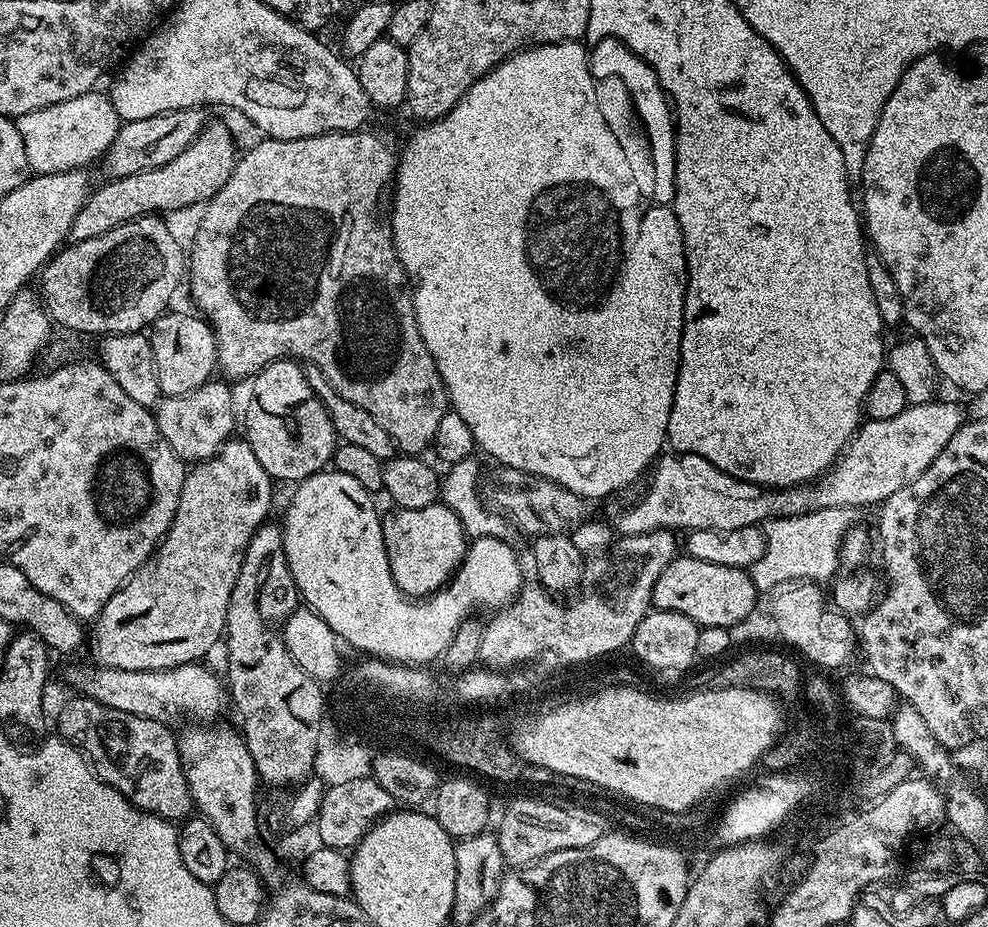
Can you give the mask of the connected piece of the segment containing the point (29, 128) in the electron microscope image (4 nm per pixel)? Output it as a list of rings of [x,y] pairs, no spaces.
[[[93,90],[78,94],[66,102],[54,102],[42,110],[30,110],[30,114],[15,117],[18,134],[22,134],[22,146],[26,146],[28,167],[33,173],[45,176],[69,172],[75,168],[84,170],[101,159],[105,150],[114,142],[122,123],[114,110],[111,95]]]

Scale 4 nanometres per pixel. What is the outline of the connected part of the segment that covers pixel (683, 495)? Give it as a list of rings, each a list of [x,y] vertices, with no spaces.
[[[935,398],[926,404],[909,403],[907,408],[902,410],[902,414],[897,414],[895,418],[885,420],[868,420],[861,423],[855,436],[848,441],[848,447],[840,453],[835,464],[824,473],[823,476],[806,484],[798,484],[795,488],[761,488],[758,484],[751,484],[745,480],[734,478],[718,466],[706,462],[706,458],[698,458],[698,454],[682,452],[679,454],[664,454],[655,461],[650,475],[647,477],[648,489],[644,492],[644,497],[637,504],[632,504],[620,517],[616,524],[619,530],[626,536],[637,536],[647,532],[657,532],[663,528],[669,530],[681,530],[686,528],[689,533],[698,530],[739,530],[742,527],[754,527],[762,525],[766,520],[773,517],[789,517],[806,515],[808,512],[822,510],[826,507],[848,507],[857,510],[864,510],[867,504],[879,506],[884,503],[890,494],[902,490],[942,450],[946,450],[946,442],[960,429],[966,422],[966,412],[963,407],[956,404],[947,404],[941,398]]]

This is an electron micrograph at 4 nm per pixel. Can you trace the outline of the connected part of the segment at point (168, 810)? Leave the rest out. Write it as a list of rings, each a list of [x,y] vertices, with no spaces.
[[[87,698],[75,699],[61,710],[60,717],[56,720],[57,726],[60,727],[59,739],[68,741],[69,744],[73,744],[77,750],[84,753],[96,775],[105,784],[109,784],[111,788],[121,792],[141,812],[149,812],[163,820],[183,821],[193,811],[194,805],[190,786],[186,782],[184,767],[180,761],[177,733],[175,731],[172,733],[168,729],[171,727],[165,721],[126,714],[122,710],[110,710],[110,706],[102,706]]]

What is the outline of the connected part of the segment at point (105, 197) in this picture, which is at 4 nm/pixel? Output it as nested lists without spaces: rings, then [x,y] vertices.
[[[223,122],[205,123],[194,142],[178,158],[138,174],[130,174],[121,180],[108,180],[101,188],[91,189],[88,201],[78,210],[74,226],[70,226],[67,239],[75,242],[86,238],[98,238],[127,220],[136,220],[145,214],[165,214],[179,207],[207,205],[213,196],[226,186],[238,159],[238,140]]]

